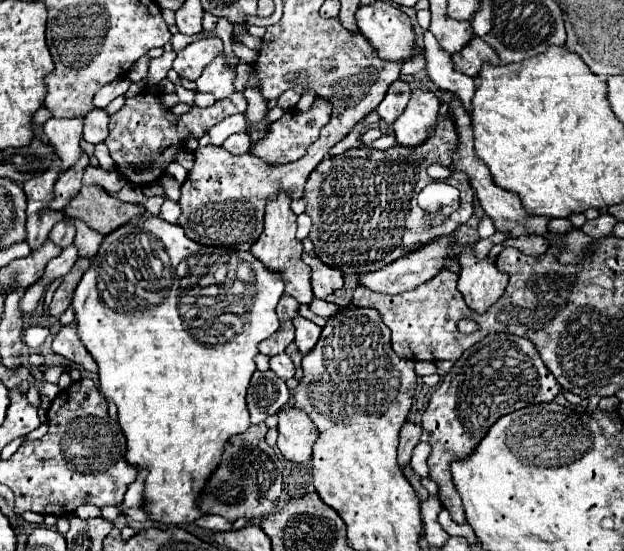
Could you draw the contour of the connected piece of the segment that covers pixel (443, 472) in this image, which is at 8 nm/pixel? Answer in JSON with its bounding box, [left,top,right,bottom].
[420,333,560,523]

